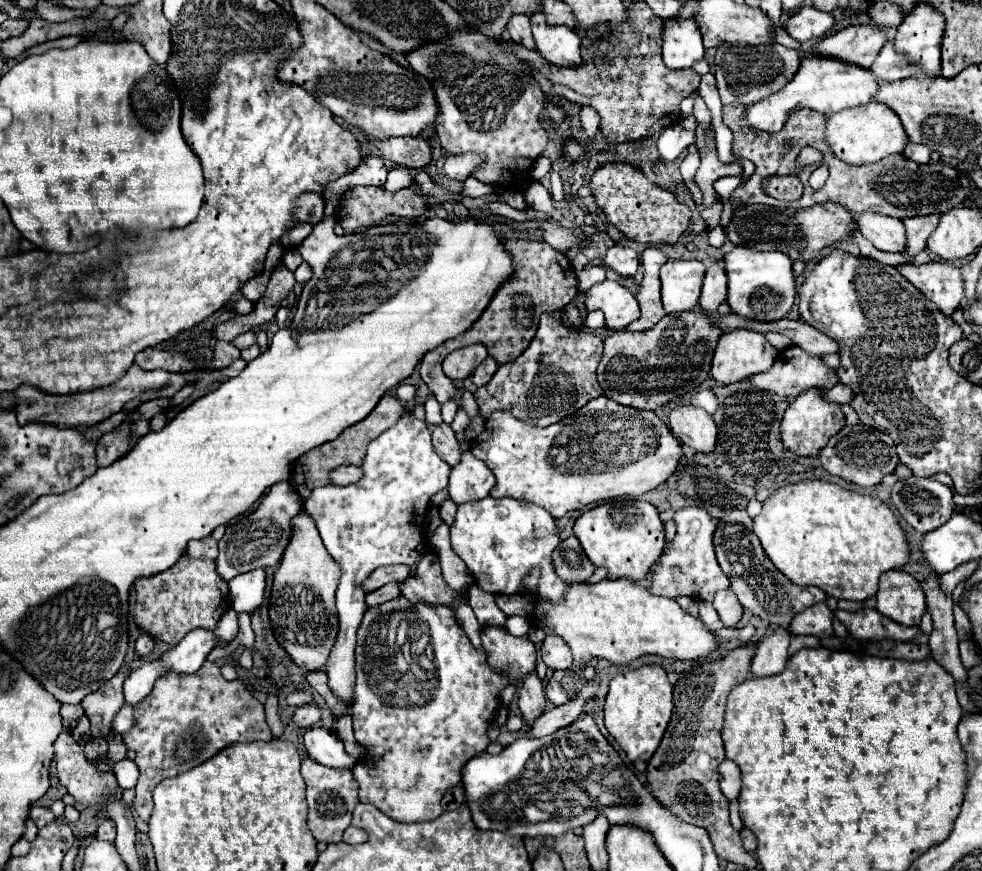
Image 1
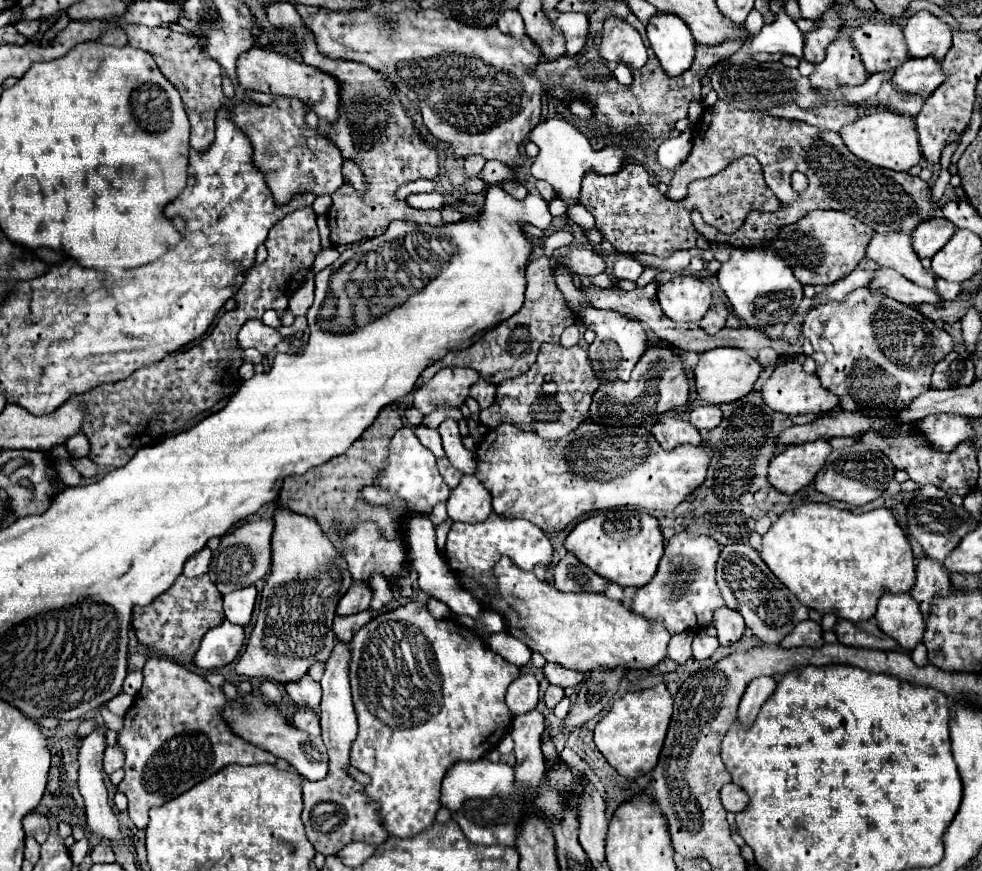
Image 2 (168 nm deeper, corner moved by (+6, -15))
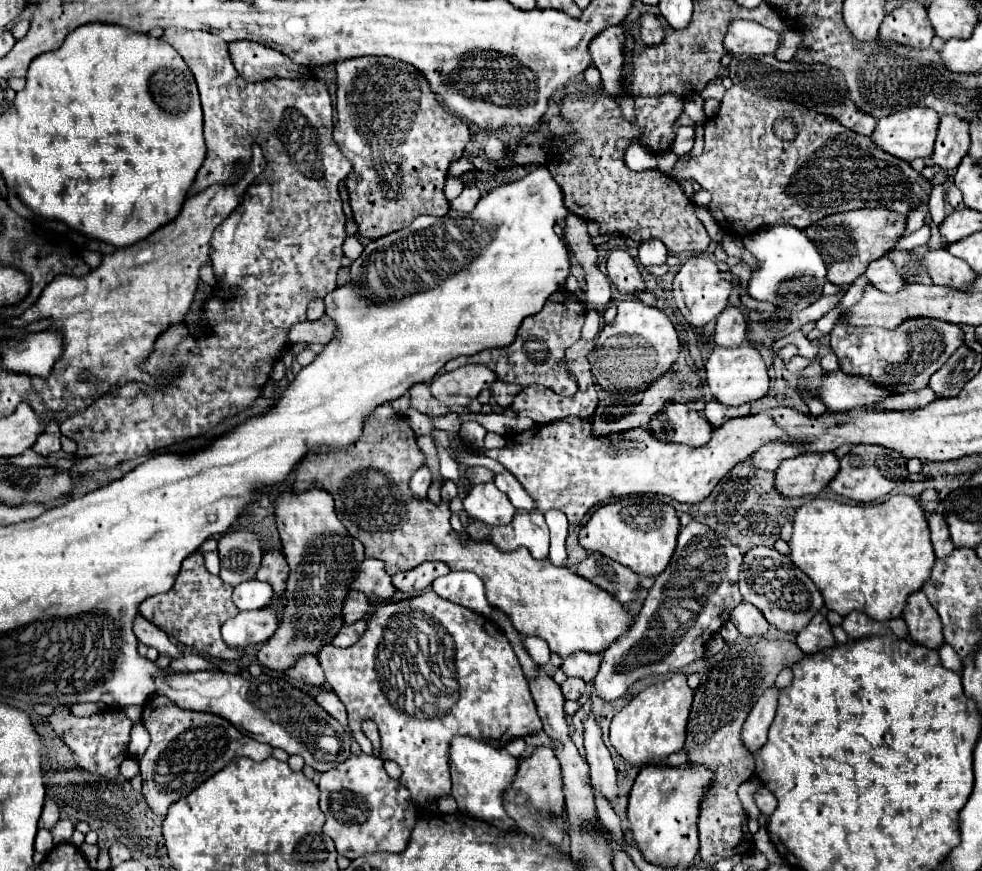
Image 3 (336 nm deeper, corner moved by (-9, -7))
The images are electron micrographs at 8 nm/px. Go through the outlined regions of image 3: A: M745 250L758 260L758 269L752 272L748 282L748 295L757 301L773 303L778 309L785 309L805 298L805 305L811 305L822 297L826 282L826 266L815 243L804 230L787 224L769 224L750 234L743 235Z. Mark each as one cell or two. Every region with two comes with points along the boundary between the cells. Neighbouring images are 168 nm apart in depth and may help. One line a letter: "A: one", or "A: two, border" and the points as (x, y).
A: one

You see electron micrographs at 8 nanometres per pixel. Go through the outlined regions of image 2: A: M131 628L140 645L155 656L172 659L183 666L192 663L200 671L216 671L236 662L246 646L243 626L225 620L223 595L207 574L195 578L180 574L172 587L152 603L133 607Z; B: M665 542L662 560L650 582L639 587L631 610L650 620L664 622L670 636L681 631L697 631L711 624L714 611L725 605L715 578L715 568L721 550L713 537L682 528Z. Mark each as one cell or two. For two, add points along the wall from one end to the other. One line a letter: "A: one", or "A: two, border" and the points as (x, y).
A: two, border (224, 620), (212, 627), (201, 638), (200, 644), (191, 658), (191, 662)
B: one

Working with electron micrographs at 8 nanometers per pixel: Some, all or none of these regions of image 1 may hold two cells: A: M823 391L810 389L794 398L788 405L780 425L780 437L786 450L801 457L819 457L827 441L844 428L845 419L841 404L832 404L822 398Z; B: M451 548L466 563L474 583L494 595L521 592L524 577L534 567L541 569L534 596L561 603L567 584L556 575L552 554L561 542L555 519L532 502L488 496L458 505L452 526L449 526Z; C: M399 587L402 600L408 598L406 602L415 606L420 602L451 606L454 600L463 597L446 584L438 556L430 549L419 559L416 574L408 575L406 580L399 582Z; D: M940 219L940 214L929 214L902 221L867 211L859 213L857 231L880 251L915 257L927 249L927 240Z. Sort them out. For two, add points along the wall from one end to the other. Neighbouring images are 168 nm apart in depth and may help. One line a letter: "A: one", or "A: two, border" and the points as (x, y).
A: one
B: one
C: one
D: two, border (903, 221), (906, 236), (906, 248), (904, 251), (906, 253)

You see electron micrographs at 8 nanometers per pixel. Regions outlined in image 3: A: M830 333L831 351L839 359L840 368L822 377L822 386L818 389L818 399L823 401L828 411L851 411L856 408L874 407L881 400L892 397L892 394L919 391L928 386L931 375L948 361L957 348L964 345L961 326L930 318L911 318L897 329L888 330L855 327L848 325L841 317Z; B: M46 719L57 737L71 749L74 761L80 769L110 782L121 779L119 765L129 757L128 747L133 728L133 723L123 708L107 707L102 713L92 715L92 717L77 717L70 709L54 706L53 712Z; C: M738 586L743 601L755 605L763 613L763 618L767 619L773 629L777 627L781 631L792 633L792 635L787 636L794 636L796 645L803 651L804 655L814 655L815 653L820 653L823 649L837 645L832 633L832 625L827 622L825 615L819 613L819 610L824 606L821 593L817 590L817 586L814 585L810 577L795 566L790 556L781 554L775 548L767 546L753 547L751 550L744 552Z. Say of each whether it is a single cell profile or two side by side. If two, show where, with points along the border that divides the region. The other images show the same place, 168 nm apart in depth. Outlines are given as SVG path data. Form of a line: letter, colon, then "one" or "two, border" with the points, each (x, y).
A: two, border (840, 367), (849, 374), (856, 374), (876, 382), (880, 386), (885, 387), (891, 394)
B: one
C: two, border (818, 613), (806, 625), (793, 635)

